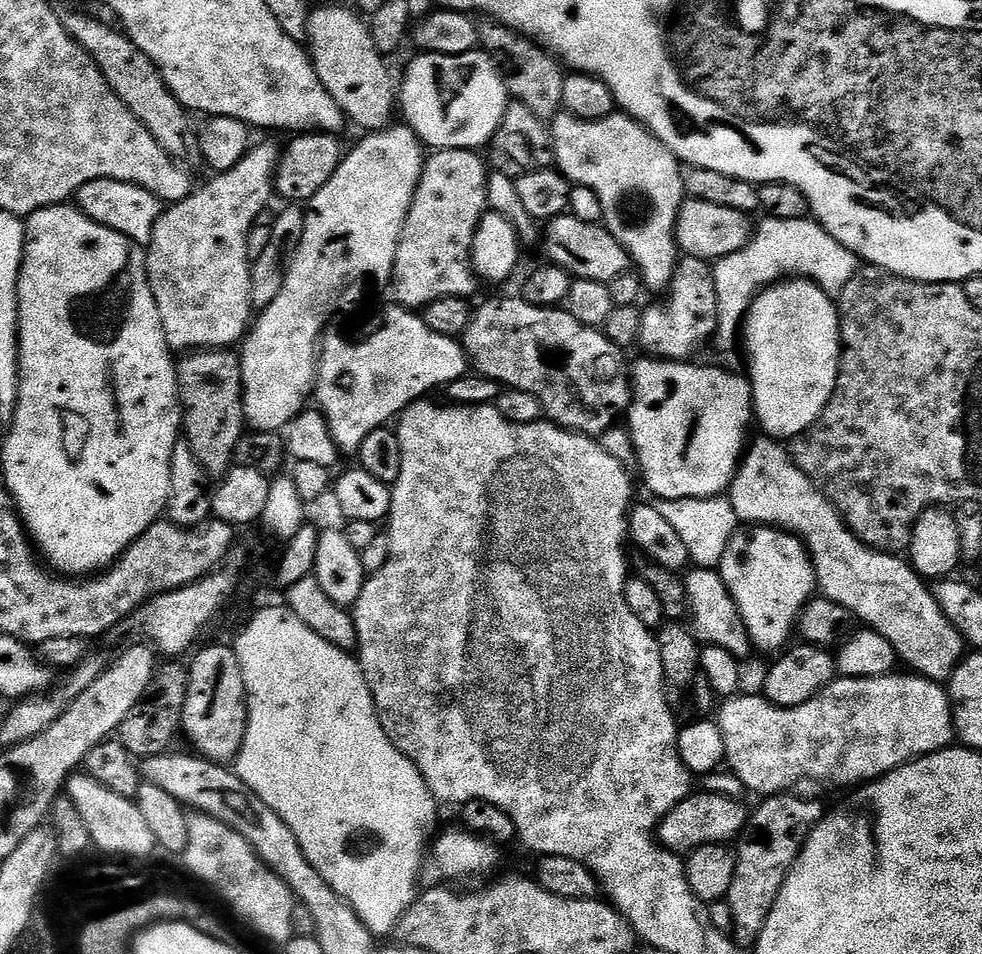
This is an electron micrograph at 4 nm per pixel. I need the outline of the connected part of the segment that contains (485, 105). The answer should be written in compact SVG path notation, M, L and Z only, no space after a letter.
M484 50L457 56L437 52L416 54L404 72L404 84L402 80L398 88L398 108L408 119L405 120L407 127L415 130L420 140L432 150L480 150L491 145L509 105L504 73Z

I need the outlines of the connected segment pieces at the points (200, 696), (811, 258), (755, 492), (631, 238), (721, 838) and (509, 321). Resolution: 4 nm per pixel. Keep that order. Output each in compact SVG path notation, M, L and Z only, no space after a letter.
M216 644L213 648L204 648L196 657L193 658L192 664L190 663L190 671L188 674L188 693L186 694L186 706L184 707L184 723L182 725L183 735L188 735L188 740L193 744L195 751L199 755L203 756L205 760L215 760L216 763L227 765L229 762L235 761L237 754L240 752L240 747L244 741L244 735L246 734L246 726L248 725L248 695L244 689L244 679L242 678L242 670L240 669L240 663L236 657L235 647L228 646L223 648L222 645Z
M770 216L761 221L752 233L752 241L742 246L742 250L734 250L734 254L726 254L712 264L714 288L718 290L718 326L714 345L720 352L730 351L735 344L737 347L744 317L764 289L779 284L781 280L799 278L813 280L823 292L836 298L858 270L856 255L815 219L783 220Z
M771 438L763 439L757 444L755 441L745 451L740 468L732 480L730 499L737 521L748 526L778 528L803 540L816 571L819 595L830 602L838 602L838 606L846 606L846 610L850 610L857 621L864 623L865 620L868 623L865 625L871 631L882 634L882 638L886 638L886 642L894 646L897 657L912 667L909 669L913 673L937 682L951 680L954 670L966 655L966 645L959 630L949 622L933 598L931 587L917 574L907 559L896 554L878 552L856 539L856 535L849 530L832 503L812 485L810 478L806 478L806 474L802 474L802 470L798 470L798 466L793 464L789 449Z
M561 110L550 121L554 164L573 185L594 190L602 202L605 228L623 246L629 261L644 281L645 289L663 293L672 283L678 263L676 223L680 208L686 199L681 161L653 132L627 114L613 114L601 120L580 120Z
M703 790L693 791L674 810L670 810L660 821L658 839L669 852L687 854L696 848L711 844L731 845L748 825L749 809L740 805L735 796L710 794Z
M520 294L496 296L473 311L462 343L471 367L479 375L497 380L501 386L534 394L534 398L542 402L545 417L551 423L567 428L569 432L578 432L581 436L591 436L626 466L637 463L636 447L632 444L632 433L628 431L626 423L628 408L632 405L630 360L628 364L624 357L627 356L625 349L616 345L601 329L578 322L578 318L560 306L534 306Z

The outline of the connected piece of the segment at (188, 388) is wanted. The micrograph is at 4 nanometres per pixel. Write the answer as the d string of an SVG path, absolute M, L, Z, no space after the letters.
M226 348L189 350L179 357L176 381L180 391L183 439L208 475L222 478L234 467L236 447L246 431L239 355Z

